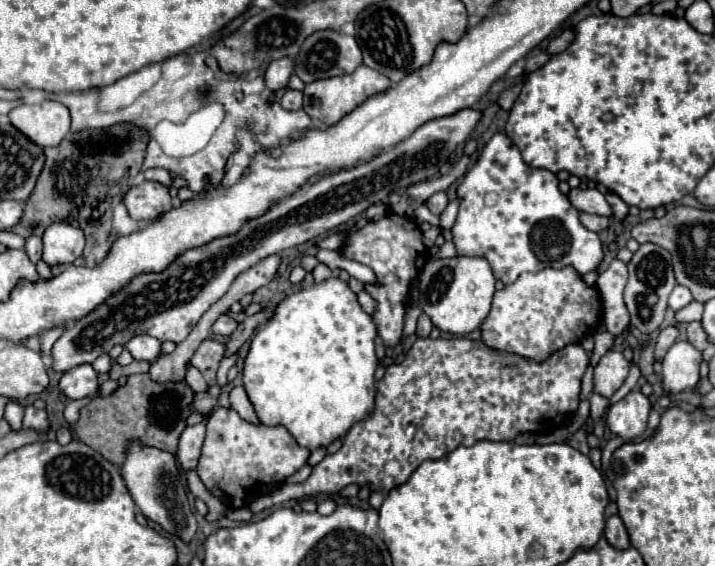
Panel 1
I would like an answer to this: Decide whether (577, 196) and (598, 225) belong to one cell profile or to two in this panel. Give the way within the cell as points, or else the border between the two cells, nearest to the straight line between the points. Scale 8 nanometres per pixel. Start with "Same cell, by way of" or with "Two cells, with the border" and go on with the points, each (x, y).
Two cells, with the border (579, 212), (587, 212), (588, 214), (595, 214), (612, 218)

